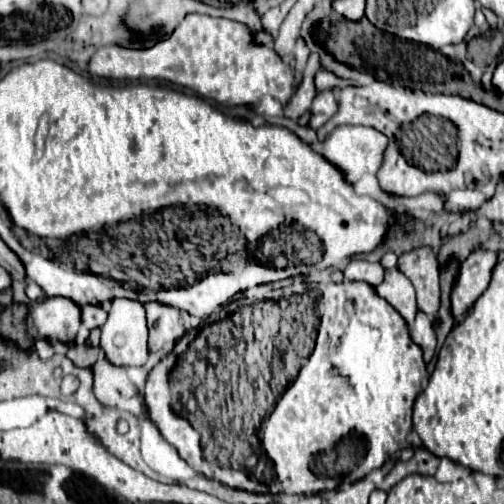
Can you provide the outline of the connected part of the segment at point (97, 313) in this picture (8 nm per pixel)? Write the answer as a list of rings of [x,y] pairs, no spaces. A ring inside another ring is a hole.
[[[83,305],[81,307],[81,325],[85,329],[95,329],[101,327],[107,319],[107,313],[103,307],[95,307],[95,305]]]

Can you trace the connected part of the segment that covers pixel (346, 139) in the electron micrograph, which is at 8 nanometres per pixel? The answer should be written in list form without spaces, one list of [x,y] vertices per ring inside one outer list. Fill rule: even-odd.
[[[339,125],[323,139],[323,157],[341,169],[345,181],[353,183],[353,179],[357,179],[365,173],[375,173],[381,167],[383,151],[385,151],[387,143],[389,143],[389,139],[371,127]]]

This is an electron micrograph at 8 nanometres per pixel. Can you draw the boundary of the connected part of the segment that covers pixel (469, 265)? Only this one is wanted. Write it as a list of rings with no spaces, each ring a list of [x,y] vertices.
[[[477,249],[465,261],[461,261],[451,293],[451,309],[455,321],[463,321],[473,303],[487,289],[491,281],[491,271],[497,265],[497,257],[499,251]]]

